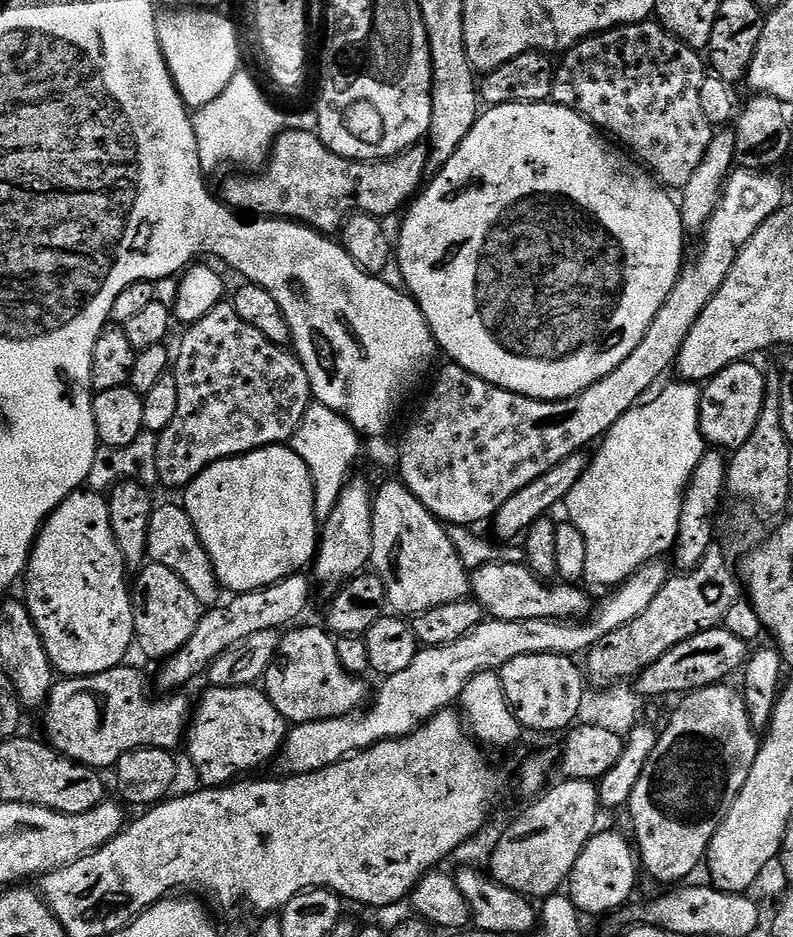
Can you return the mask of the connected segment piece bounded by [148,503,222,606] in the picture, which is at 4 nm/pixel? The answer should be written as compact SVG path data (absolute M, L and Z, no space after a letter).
M179 503L153 507L148 531L148 560L166 566L166 570L174 570L174 574L178 574L178 578L190 586L190 594L198 598L201 606L221 603L222 585L216 577L210 554L206 554L206 546L202 546L194 530L194 522L190 522L190 514Z

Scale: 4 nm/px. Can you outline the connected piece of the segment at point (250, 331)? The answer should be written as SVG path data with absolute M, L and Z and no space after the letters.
M222 302L217 308L210 310L210 314L206 314L206 318L202 318L196 324L189 325L185 332L188 333L181 338L180 349L174 352L174 375L178 382L178 411L174 413L174 422L170 422L170 426L166 426L166 430L158 433L159 440L157 442L157 478L159 483L163 486L165 484L168 488L177 488L177 490L187 488L194 478L198 478L198 474L202 474L202 470L206 470L214 462L228 460L232 456L244 456L247 452L268 448L272 444L287 445L298 430L308 405L314 400L310 378L306 374L304 363L295 351L270 342L270 338L266 338L266 334L262 334L262 330L250 326L243 320L231 303Z

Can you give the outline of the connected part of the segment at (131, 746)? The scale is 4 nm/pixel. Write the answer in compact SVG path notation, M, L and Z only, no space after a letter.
M121 666L93 676L73 676L53 683L48 702L42 709L47 743L76 764L97 770L111 769L124 755L139 748L176 750L186 740L190 723L190 704L184 694L168 694L165 700L152 701L148 680L136 668Z

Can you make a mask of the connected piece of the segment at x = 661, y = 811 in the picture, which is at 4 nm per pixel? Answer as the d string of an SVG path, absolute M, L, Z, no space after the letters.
M727 683L711 684L708 688L687 693L687 695L677 703L681 704L677 706L676 713L673 714L672 721L665 726L664 732L662 728L662 731L657 735L654 750L642 770L642 778L638 778L638 786L634 786L634 794L630 794L626 805L626 813L628 812L629 818L632 819L632 828L636 831L634 844L638 849L639 863L642 865L643 871L645 868L658 883L668 884L664 886L679 885L681 882L684 882L679 882L679 880L686 879L699 864L701 867L701 865L705 863L710 842L714 838L718 826L722 826L722 822L726 818L730 806L734 806L734 798L738 798L742 786L746 786L746 778L750 778L750 766L754 766L754 758L758 754L758 750L761 746L761 741L758 739L758 732L752 728L750 718L746 714L743 695L741 695L737 689L735 692L734 689L728 687L729 685Z

